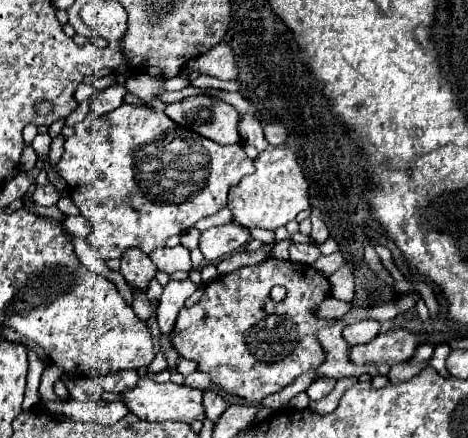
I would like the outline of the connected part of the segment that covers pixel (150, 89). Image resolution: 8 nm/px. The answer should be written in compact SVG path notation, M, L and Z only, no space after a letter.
M141 73L141 75L133 75L127 79L125 87L127 91L131 91L133 95L137 95L141 101L145 103L151 103L151 101L157 101L161 93L165 91L177 91L177 89L183 89L189 85L189 79L185 77L173 77L173 79L157 79L157 77L151 77L147 73Z

